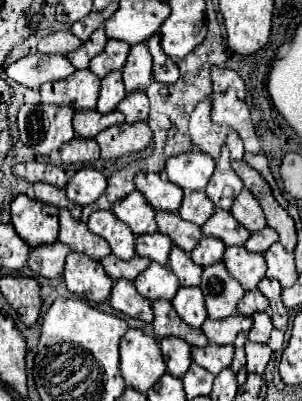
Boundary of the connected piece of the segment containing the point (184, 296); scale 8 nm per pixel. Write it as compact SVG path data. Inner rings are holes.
M180 287L176 297L172 299L172 305L174 305L178 317L194 329L198 329L206 321L204 295L198 287Z

